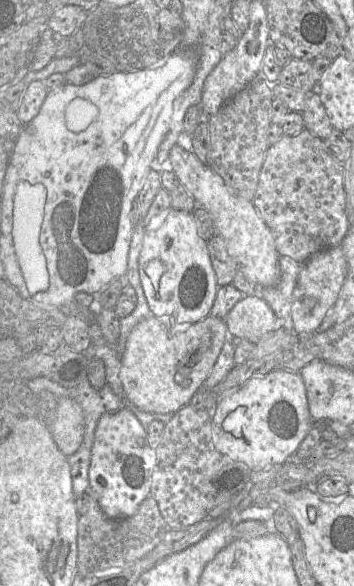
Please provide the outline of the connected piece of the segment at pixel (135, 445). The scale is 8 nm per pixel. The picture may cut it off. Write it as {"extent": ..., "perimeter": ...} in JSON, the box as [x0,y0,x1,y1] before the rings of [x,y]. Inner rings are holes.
{"extent":[89,408,156,519],"perimeter":[[[128,408],[108,412],[98,421],[89,468],[89,487],[102,511],[112,519],[121,519],[133,515],[140,504],[150,495],[152,476],[156,467],[156,450],[149,444],[144,426]]]}

